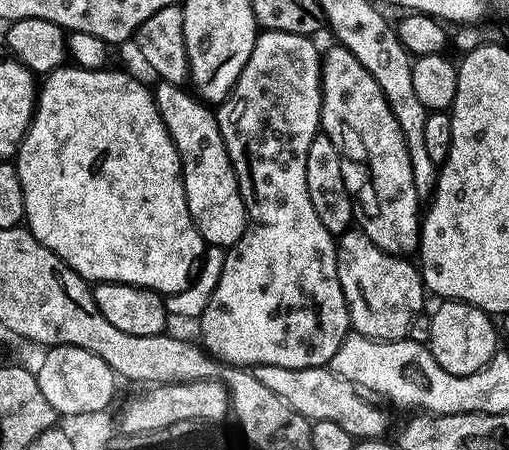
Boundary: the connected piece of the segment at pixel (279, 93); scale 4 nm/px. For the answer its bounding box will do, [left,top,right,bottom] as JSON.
[197,30,352,369]

